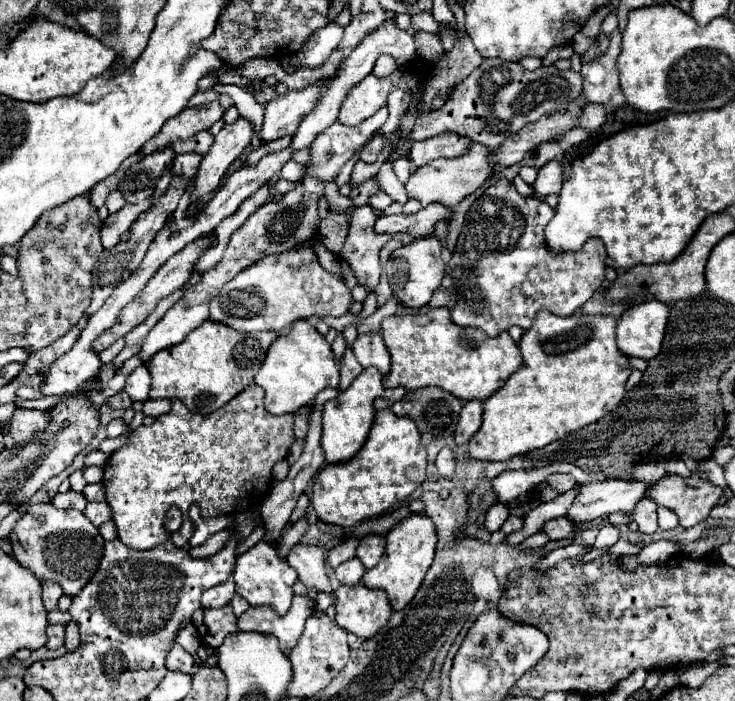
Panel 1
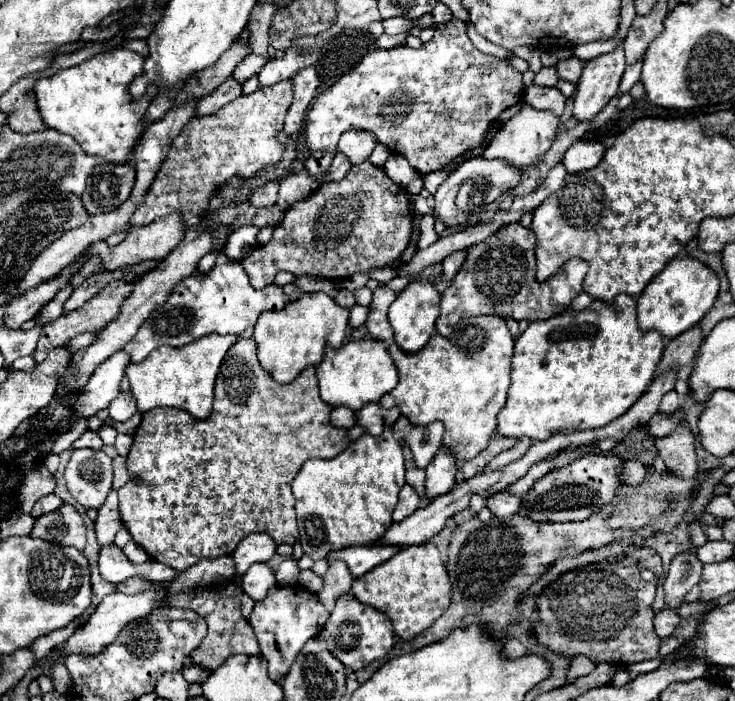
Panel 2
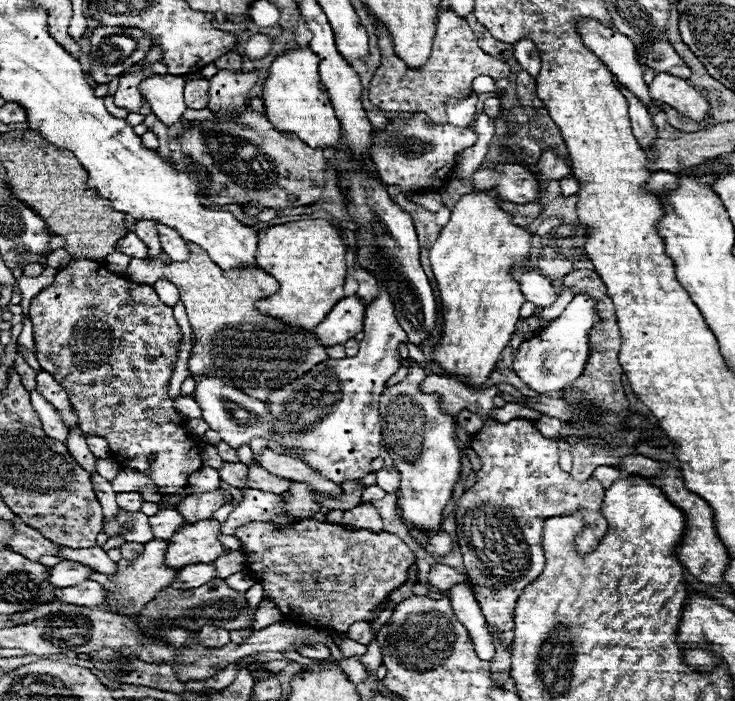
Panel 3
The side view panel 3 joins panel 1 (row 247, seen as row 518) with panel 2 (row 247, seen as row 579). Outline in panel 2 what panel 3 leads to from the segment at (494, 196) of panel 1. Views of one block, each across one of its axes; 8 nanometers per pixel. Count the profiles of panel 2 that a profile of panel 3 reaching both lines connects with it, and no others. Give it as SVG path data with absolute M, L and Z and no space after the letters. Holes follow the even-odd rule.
M520 222L500 226L498 232L488 236L476 246L466 250L466 260L442 294L440 316L436 320L436 330L448 338L454 324L460 318L476 314L494 314L500 318L512 316L516 320L546 320L568 310L572 300L582 292L584 276L588 272L588 262L582 258L568 260L562 270L546 282L538 282L536 272L536 234L524 228Z

